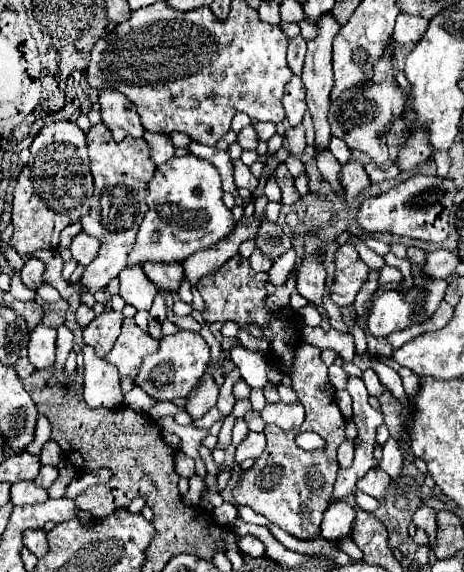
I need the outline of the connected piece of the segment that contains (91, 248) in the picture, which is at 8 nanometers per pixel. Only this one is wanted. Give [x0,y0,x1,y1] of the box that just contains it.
[70,232,100,266]

